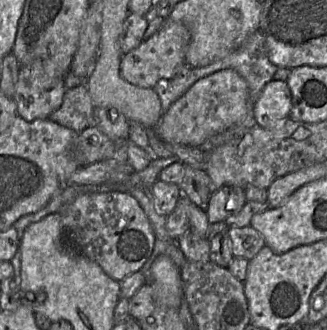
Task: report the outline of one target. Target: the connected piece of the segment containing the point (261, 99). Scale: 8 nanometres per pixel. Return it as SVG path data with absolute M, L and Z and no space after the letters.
M271 80L262 89L253 106L257 125L271 127L289 117L291 92L286 81Z

